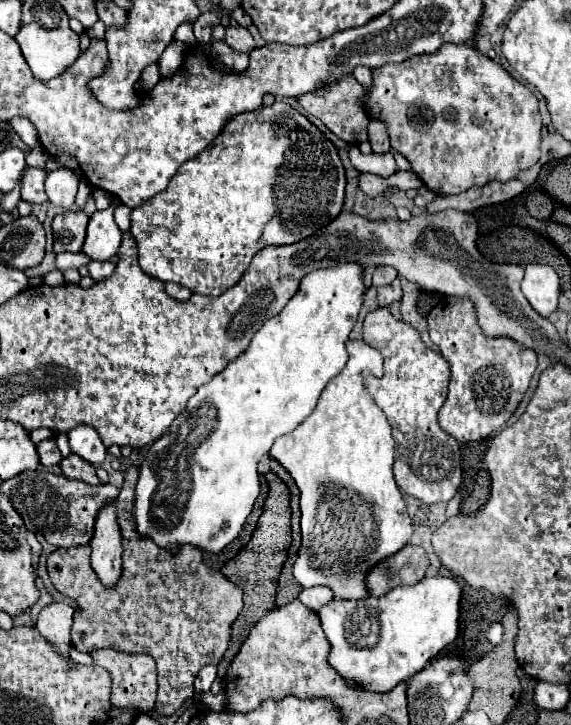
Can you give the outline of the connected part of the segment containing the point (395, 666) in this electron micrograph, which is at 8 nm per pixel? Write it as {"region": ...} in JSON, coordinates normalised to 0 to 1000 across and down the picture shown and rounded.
{"region":[[[765,793],[755,799],[737,799],[730,807],[692,810],[671,823],[643,823],[632,829],[601,829],[583,826],[566,834],[555,848],[562,854],[562,865],[580,887],[576,917],[615,945],[643,950],[650,956],[678,956],[695,942],[713,939],[730,926],[744,920],[748,912],[769,903],[769,898],[800,881],[804,870],[804,826],[807,807],[779,793]]]}

